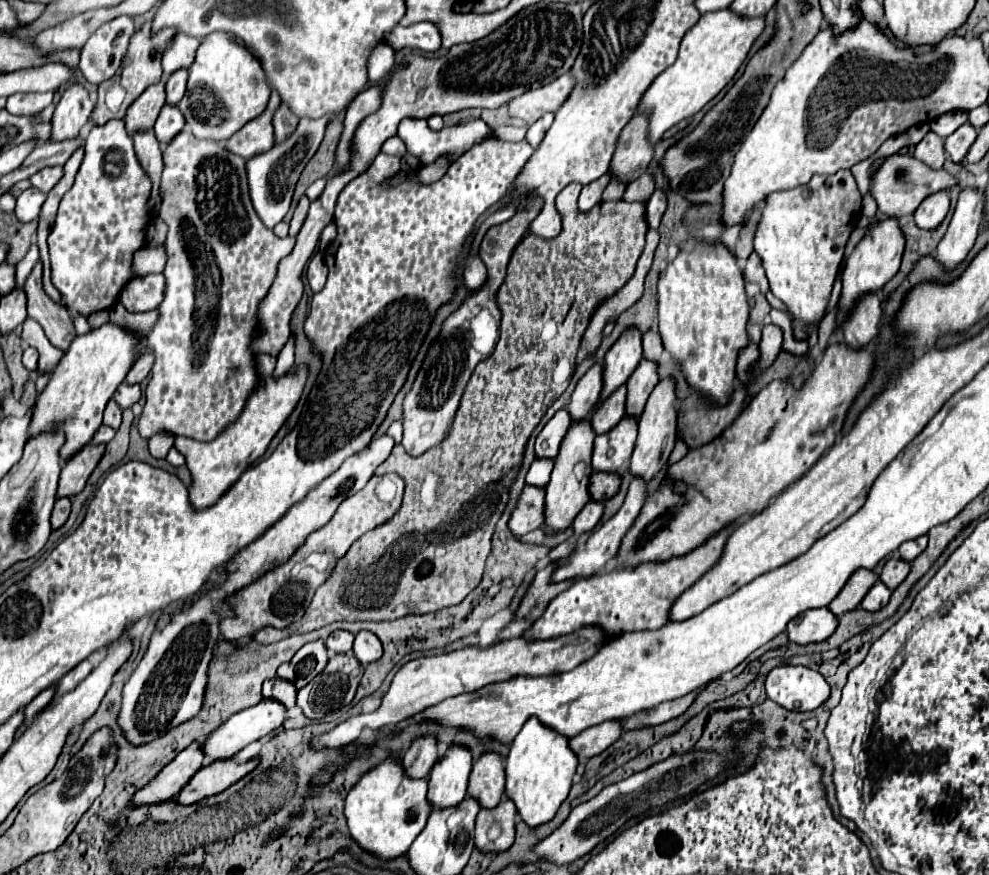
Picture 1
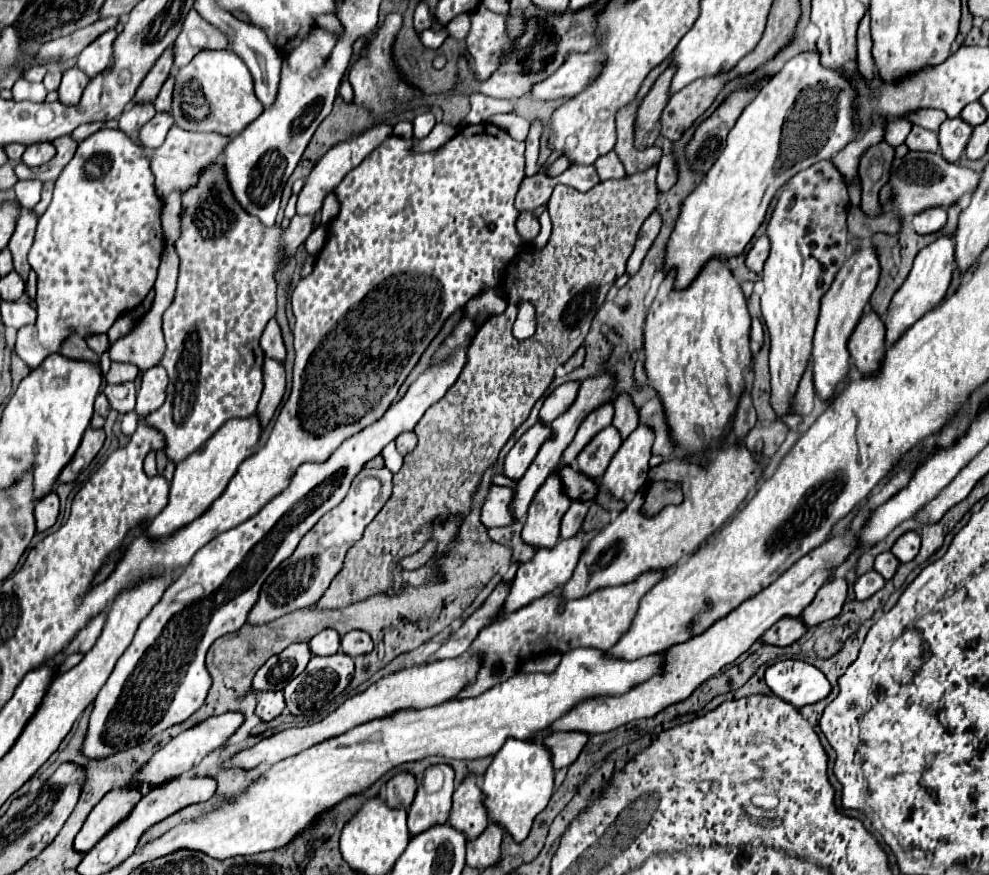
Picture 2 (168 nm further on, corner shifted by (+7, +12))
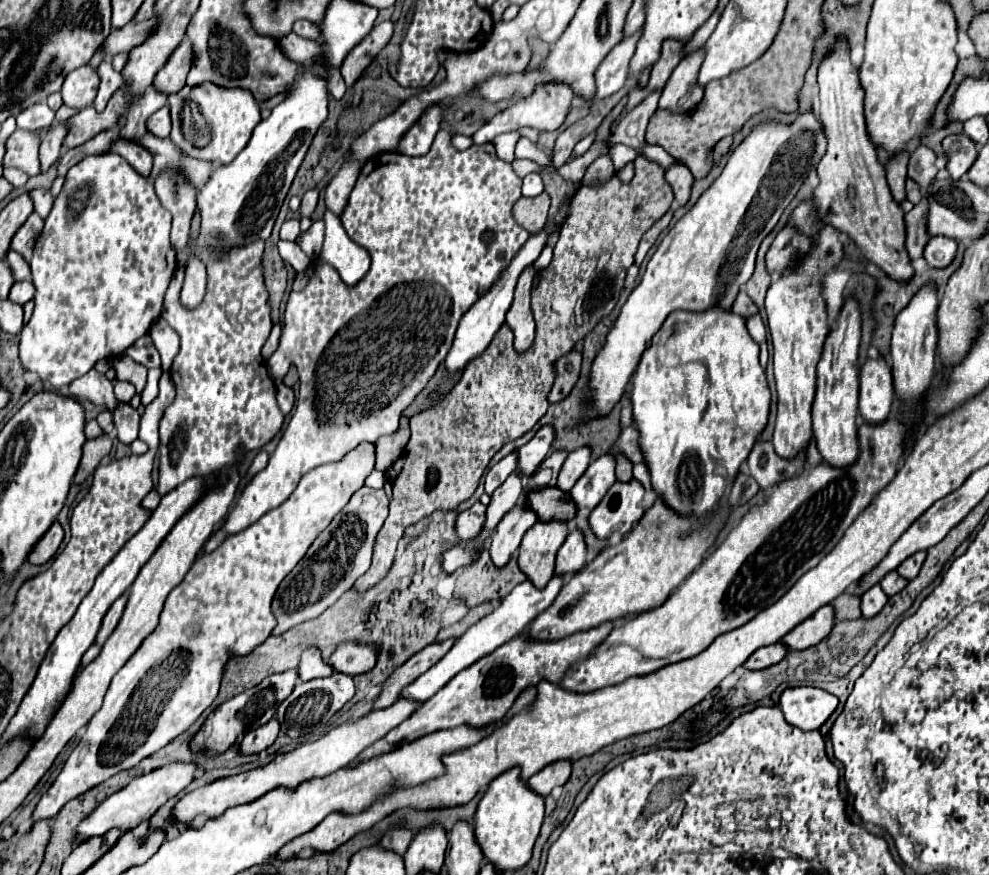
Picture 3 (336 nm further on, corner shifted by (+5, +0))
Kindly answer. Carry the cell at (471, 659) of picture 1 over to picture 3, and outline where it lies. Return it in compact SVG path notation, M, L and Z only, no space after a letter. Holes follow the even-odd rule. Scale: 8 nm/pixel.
M397 701L387 709L381 711L371 711L365 717L359 717L355 723L349 725L339 725L335 729L331 729L325 737L321 737L315 743L307 743L303 747L297 747L293 751L287 753L279 753L273 761L269 761L267 765L255 767L251 771L233 775L233 777L225 777L225 779L217 779L211 785L199 787L187 795L183 795L175 807L171 809L171 817L169 821L175 823L183 823L189 829L199 827L203 821L209 819L217 819L221 817L229 807L237 807L243 803L251 803L257 801L259 797L263 797L265 793L277 789L277 787L285 787L285 789L295 789L297 785L301 785L303 781L309 779L317 779L317 777L325 777L331 775L337 769L343 769L345 765L349 765L361 751L365 751L365 747L373 745L377 739L381 739L381 735L387 735L393 727L397 727L403 719L407 719L413 711L417 711L417 707L421 707L421 703L413 703L413 701Z

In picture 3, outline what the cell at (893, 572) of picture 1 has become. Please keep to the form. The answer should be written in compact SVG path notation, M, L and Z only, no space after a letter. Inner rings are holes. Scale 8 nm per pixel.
M889 571L889 575L885 575L883 579L881 579L881 589L885 591L885 595L887 597L893 597L893 595L897 595L899 591L903 591L905 587L907 587L907 579L903 579L897 571Z

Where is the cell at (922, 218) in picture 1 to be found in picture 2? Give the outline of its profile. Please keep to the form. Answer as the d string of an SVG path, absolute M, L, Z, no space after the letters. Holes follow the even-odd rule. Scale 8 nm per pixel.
M929 207L927 211L921 211L919 215L913 217L913 229L921 235L925 233L933 233L939 231L947 221L947 211L945 207Z

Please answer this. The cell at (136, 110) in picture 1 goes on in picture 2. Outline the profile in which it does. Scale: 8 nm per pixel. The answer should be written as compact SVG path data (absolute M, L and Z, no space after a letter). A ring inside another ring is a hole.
M167 49L155 63L155 67L151 67L151 71L147 73L147 77L141 81L133 103L153 103L157 99L157 93L163 85L163 81L169 77L171 73L171 49Z

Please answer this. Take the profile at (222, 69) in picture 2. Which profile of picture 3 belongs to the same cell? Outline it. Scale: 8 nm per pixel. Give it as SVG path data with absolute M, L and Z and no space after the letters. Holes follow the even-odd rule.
M211 83L201 87L185 85L181 91L169 95L169 111L173 121L169 139L189 157L209 161L213 165L231 163L245 149L253 129L261 121L259 103L249 95L249 91L213 87Z

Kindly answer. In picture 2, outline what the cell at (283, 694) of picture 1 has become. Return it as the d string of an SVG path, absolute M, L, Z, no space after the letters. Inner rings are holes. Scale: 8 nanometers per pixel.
M261 691L259 693L259 703L257 703L257 715L263 721L271 721L285 709L285 699L283 691Z

